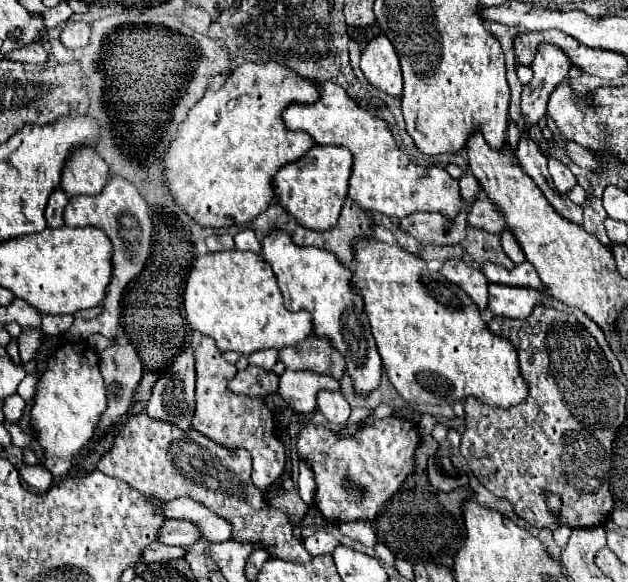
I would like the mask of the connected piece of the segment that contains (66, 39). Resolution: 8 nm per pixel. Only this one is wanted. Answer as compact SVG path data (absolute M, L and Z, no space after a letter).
M67 21L65 27L63 27L63 33L61 33L61 43L67 49L79 51L89 43L89 37L91 37L91 25L89 23Z

